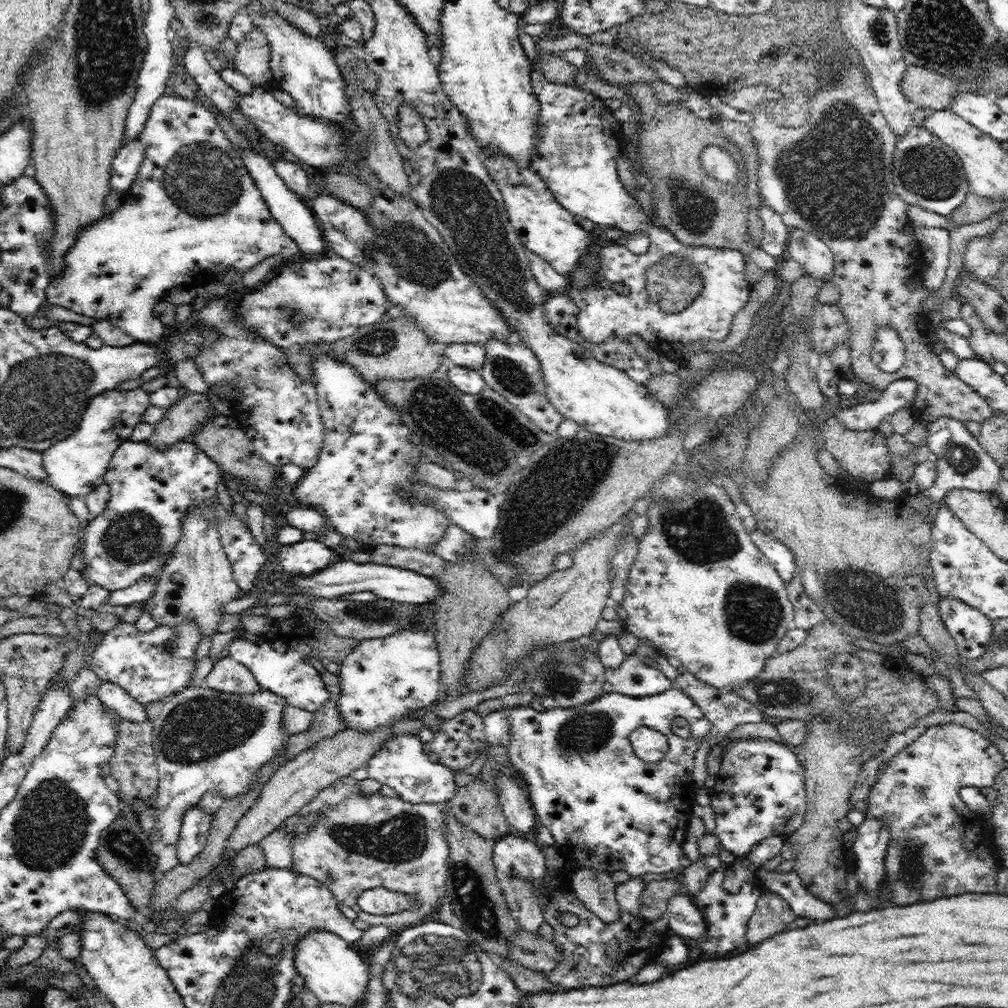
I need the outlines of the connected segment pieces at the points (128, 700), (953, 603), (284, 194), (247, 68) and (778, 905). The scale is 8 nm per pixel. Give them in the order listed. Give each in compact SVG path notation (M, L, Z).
M102 682L96 688L94 694L106 705L106 708L113 710L123 720L131 720L132 722L146 722L146 708L130 696L118 684L113 682Z
M942 596L940 602L936 605L940 618L944 621L944 625L946 625L946 629L948 629L952 638L956 641L956 647L958 647L961 659L980 658L980 656L984 656L990 650L988 644L990 644L990 636L992 636L992 621L985 614L957 598Z
M238 149L239 157L244 161L245 168L248 169L250 176L254 179L255 185L264 197L272 216L282 225L284 232L294 241L302 254L306 256L323 256L327 248L325 240L322 238L320 226L316 224L311 208L308 208L296 193L293 193L284 180L278 176L274 170L274 165L268 158L254 152L254 150Z
M255 25L252 32L240 42L233 59L233 67L247 76L255 85L266 86L274 78L271 72L271 48L266 35Z
M771 891L764 892L758 898L755 912L748 922L747 940L750 946L760 944L776 932L788 930L788 924L792 924L795 919L788 902L780 895Z

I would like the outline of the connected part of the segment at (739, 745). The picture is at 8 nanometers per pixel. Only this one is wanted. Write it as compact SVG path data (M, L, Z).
M726 737L721 744L724 746L724 752L720 772L714 778L716 786L710 794L712 795L711 808L716 817L714 835L720 839L723 849L742 858L752 851L754 846L770 836L788 838L797 832L804 822L807 810L805 766L801 755L796 755L788 745L768 738L735 741Z

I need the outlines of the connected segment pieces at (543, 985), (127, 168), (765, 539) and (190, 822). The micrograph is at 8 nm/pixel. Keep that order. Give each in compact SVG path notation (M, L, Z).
M495 958L499 967L508 973L508 977L512 977L520 992L564 992L562 985L556 986L542 971L532 970L508 958Z
M140 139L124 143L112 160L111 189L121 193L126 192L134 182L134 178L138 176L137 172L144 162L144 156L146 156L146 151L144 151L144 145Z
M758 528L755 531L749 531L749 535L753 538L754 544L760 549L760 552L763 552L774 565L777 574L787 584L798 570L793 551L784 543L762 533Z
M196 805L184 814L177 840L177 857L180 864L188 864L204 850L212 820L213 814Z

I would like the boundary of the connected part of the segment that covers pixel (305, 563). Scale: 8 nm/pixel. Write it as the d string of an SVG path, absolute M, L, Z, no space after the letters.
M302 539L291 545L281 545L277 557L286 574L304 577L326 569L338 555L318 539Z

